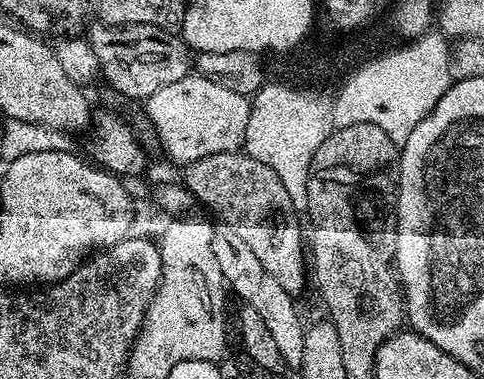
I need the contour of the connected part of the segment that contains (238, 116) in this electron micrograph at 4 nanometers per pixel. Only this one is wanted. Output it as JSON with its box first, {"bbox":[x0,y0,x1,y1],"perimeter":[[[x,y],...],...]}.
{"bbox":[144,78,251,165],"perimeter":[[[186,78],[180,81],[182,85],[172,83],[172,87],[160,87],[160,91],[144,101],[146,113],[154,124],[154,133],[163,151],[180,165],[199,161],[212,154],[235,152],[241,144],[241,135],[247,131],[251,98],[246,96],[242,105],[234,105],[236,101],[230,101],[230,91],[226,93],[231,86],[215,81],[210,89],[218,89],[218,97],[226,97],[226,101],[202,101],[202,85],[194,85],[194,81],[187,81]]]}

